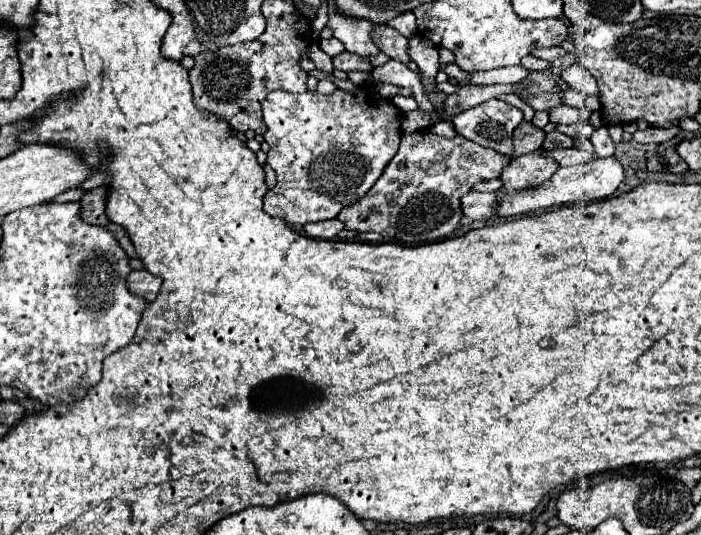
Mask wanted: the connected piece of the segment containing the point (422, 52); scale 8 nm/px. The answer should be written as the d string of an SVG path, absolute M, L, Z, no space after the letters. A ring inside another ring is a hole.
M413 34L409 38L409 58L419 66L423 86L429 92L435 92L435 76L439 72L437 46L427 38L423 38L421 34Z

